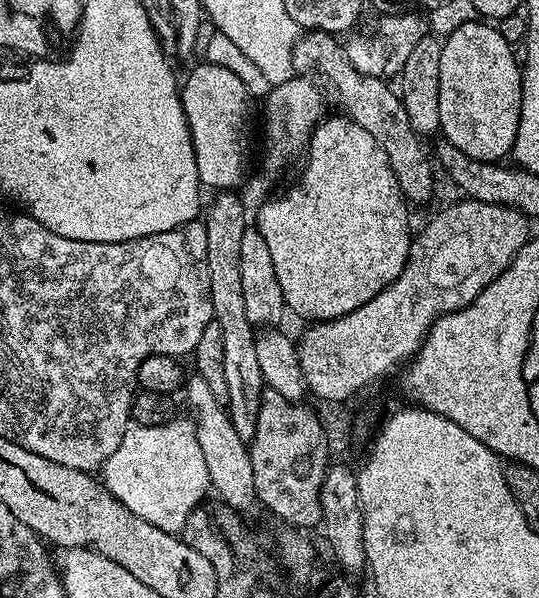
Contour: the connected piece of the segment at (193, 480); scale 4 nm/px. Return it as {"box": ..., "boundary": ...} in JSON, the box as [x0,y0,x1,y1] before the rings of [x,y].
{"box":[104,421,211,533],"boundary":[[[175,421],[164,425],[127,427],[120,449],[108,457],[104,468],[104,486],[136,517],[144,517],[148,525],[171,533],[183,530],[188,517],[199,506],[206,491],[211,490],[208,467],[201,452],[194,424]]]}

